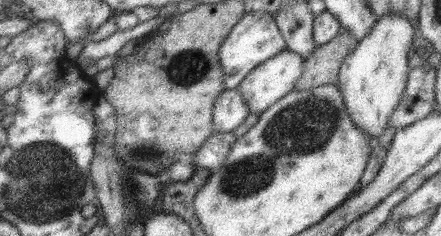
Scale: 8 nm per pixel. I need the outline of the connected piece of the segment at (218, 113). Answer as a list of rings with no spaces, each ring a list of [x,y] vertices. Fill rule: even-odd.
[[[235,88],[221,91],[215,98],[212,113],[213,131],[223,132],[233,131],[249,115],[247,106]]]

